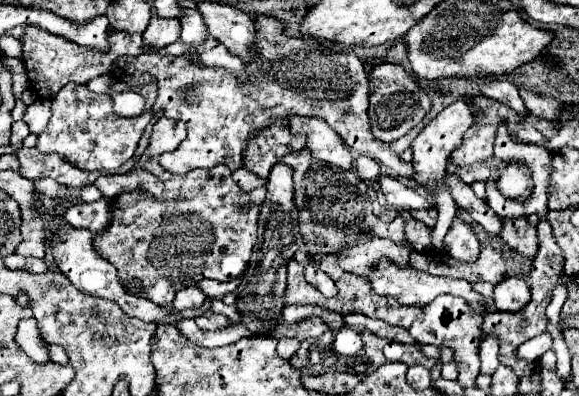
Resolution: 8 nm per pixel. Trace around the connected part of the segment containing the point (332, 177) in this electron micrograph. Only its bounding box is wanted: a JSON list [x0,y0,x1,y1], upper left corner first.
[282,148,404,254]

